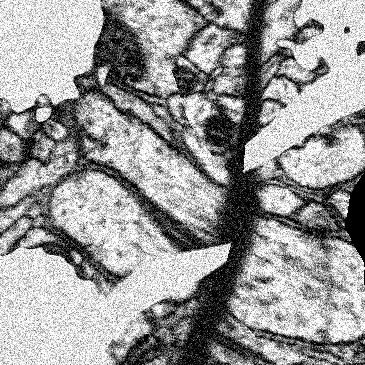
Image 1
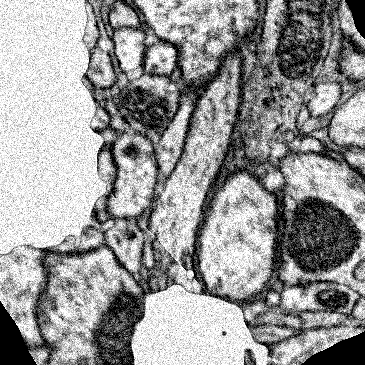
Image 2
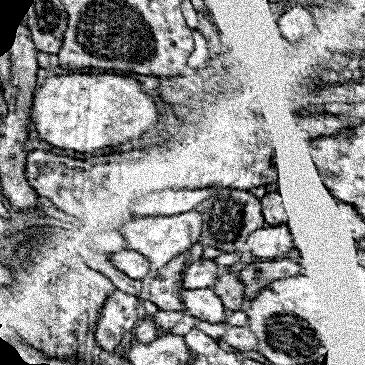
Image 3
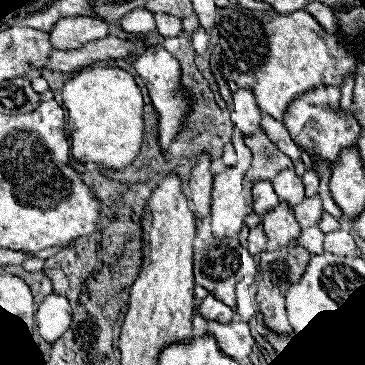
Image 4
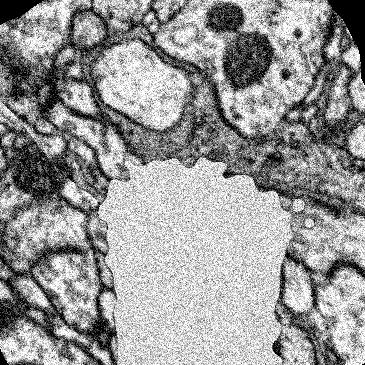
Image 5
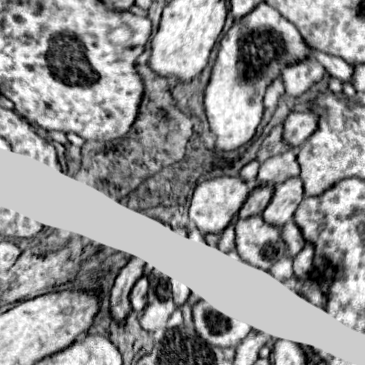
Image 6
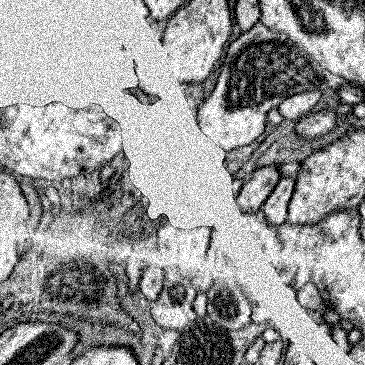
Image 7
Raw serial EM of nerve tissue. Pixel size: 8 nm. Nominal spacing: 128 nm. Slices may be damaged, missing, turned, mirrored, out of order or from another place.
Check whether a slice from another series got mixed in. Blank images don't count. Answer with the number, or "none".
none

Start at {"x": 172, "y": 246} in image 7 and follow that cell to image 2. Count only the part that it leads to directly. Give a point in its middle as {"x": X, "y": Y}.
{"x": 132, "y": 156}

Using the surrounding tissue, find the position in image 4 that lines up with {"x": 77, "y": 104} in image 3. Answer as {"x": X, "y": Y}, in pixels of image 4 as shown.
{"x": 97, "y": 115}

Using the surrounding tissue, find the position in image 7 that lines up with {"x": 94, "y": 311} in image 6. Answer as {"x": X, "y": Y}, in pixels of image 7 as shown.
{"x": 108, "y": 309}

